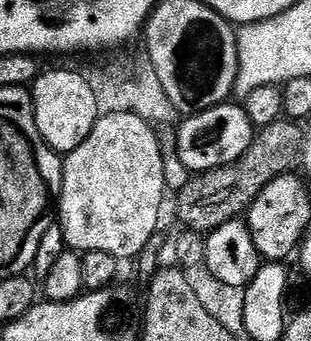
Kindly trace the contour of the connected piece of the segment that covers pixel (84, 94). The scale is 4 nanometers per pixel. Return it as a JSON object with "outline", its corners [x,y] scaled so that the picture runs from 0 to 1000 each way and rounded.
{"outline":[[[180,199],[170,211],[154,205],[132,208],[116,226],[113,246],[100,249],[103,308],[116,317],[116,372],[113,384],[129,387],[129,399],[190,452],[215,452],[251,440],[264,416],[302,381],[309,355],[322,349],[325,331],[315,317],[315,287],[309,270],[293,258],[280,220],[267,208],[228,211],[219,199]]]}

